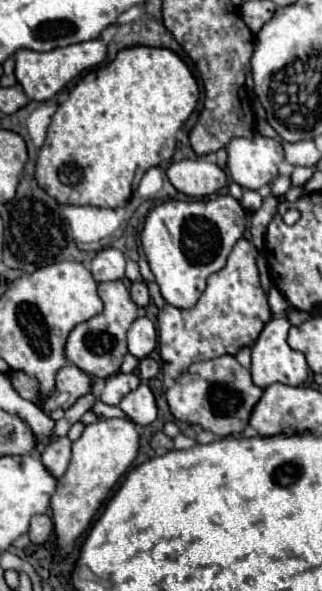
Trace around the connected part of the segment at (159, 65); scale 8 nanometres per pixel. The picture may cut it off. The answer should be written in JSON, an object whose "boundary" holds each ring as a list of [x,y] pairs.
{"boundary":[[[134,45],[134,47],[126,47],[122,51],[118,51],[116,59],[106,65],[106,67],[98,67],[90,73],[86,73],[80,83],[70,91],[68,99],[58,105],[58,111],[54,113],[52,117],[52,123],[48,127],[48,137],[38,153],[38,159],[36,159],[36,181],[38,185],[50,195],[54,197],[58,203],[70,203],[70,205],[92,205],[92,207],[124,207],[130,199],[130,195],[134,193],[136,189],[136,179],[138,175],[144,171],[144,169],[150,169],[154,165],[162,165],[166,161],[172,159],[172,153],[174,153],[174,147],[176,147],[176,131],[180,129],[180,125],[190,117],[190,113],[196,109],[198,105],[198,97],[200,97],[200,89],[198,89],[198,83],[192,75],[192,71],[188,69],[188,65],[184,63],[184,59],[166,49],[166,47],[146,47],[146,45]]]}

